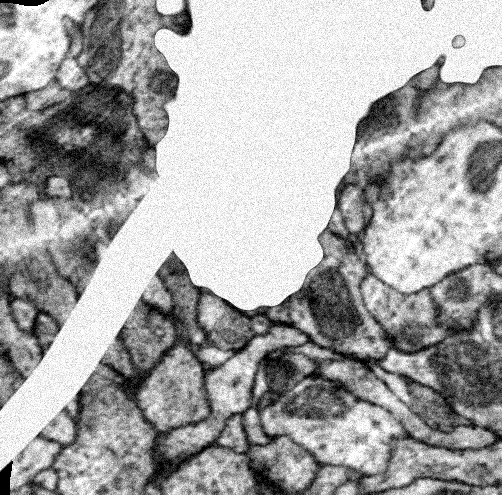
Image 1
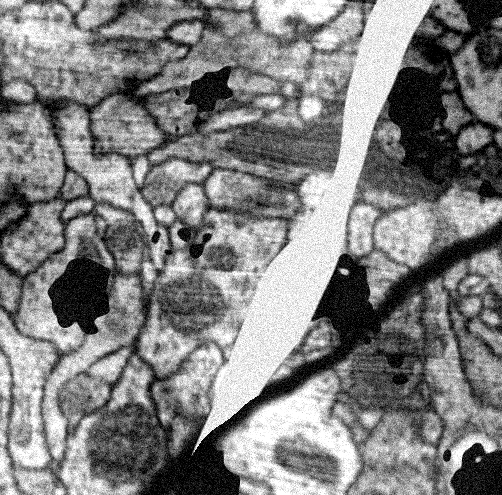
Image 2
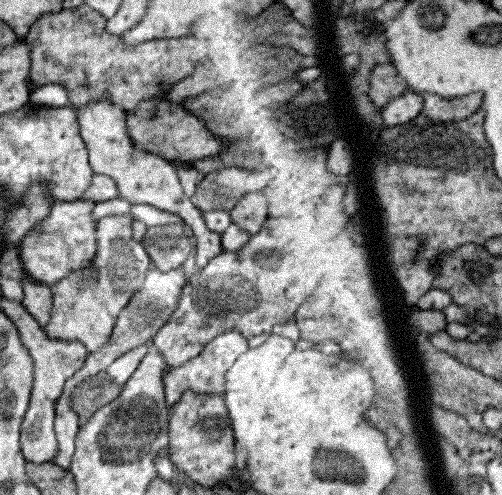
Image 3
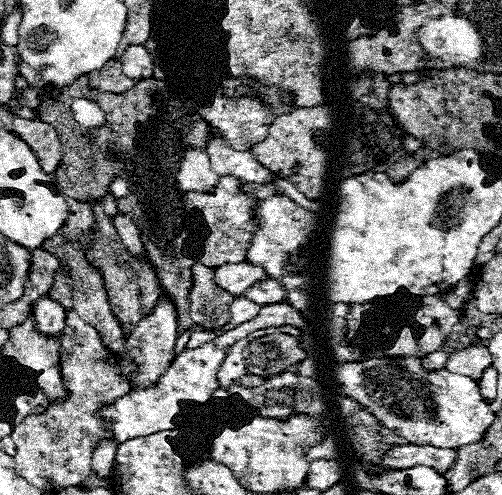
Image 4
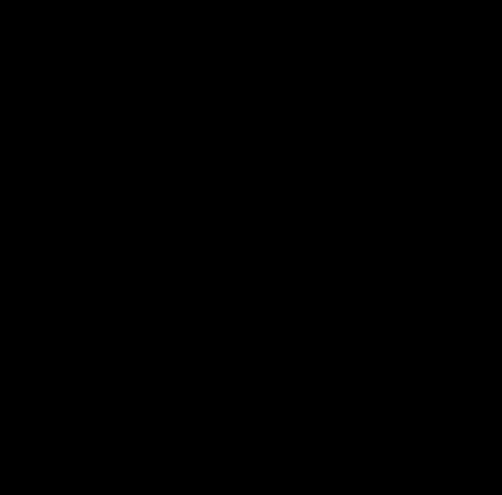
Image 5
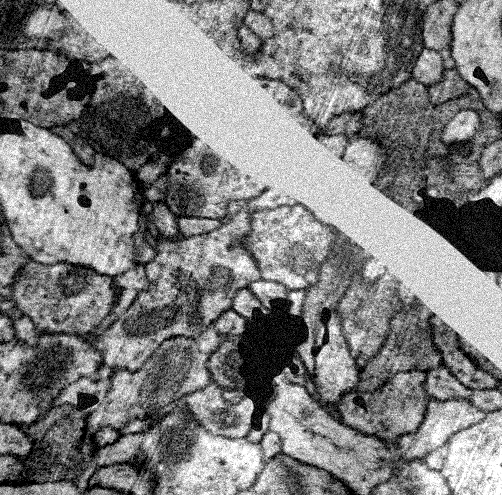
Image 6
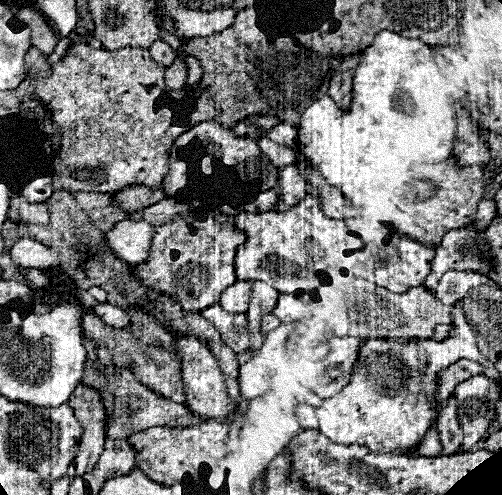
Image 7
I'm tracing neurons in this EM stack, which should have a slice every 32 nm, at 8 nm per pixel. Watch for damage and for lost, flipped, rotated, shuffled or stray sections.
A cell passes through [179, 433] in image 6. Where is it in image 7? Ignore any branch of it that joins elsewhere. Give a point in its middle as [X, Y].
[391, 401]

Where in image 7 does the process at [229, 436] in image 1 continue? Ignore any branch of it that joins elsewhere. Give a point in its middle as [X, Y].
[306, 417]

